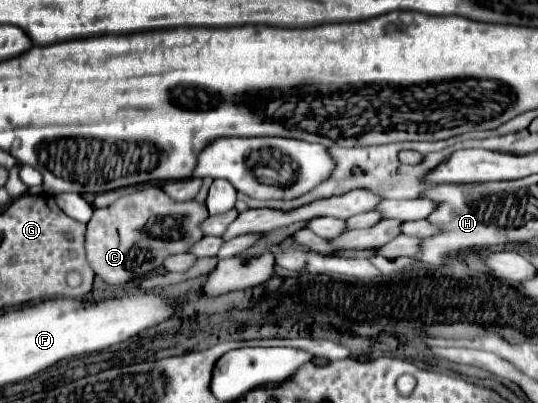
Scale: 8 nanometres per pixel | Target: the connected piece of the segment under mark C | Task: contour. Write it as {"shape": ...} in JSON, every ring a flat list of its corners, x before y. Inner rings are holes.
{"shape":[[146,188,136,194,118,198,108,208,94,210,86,230,86,258,92,270,110,286,126,284,132,278,156,270,172,254,186,252,204,234,198,228,208,218,206,206,190,202,174,202,160,188],[152,218,152,230,148,222]]}

